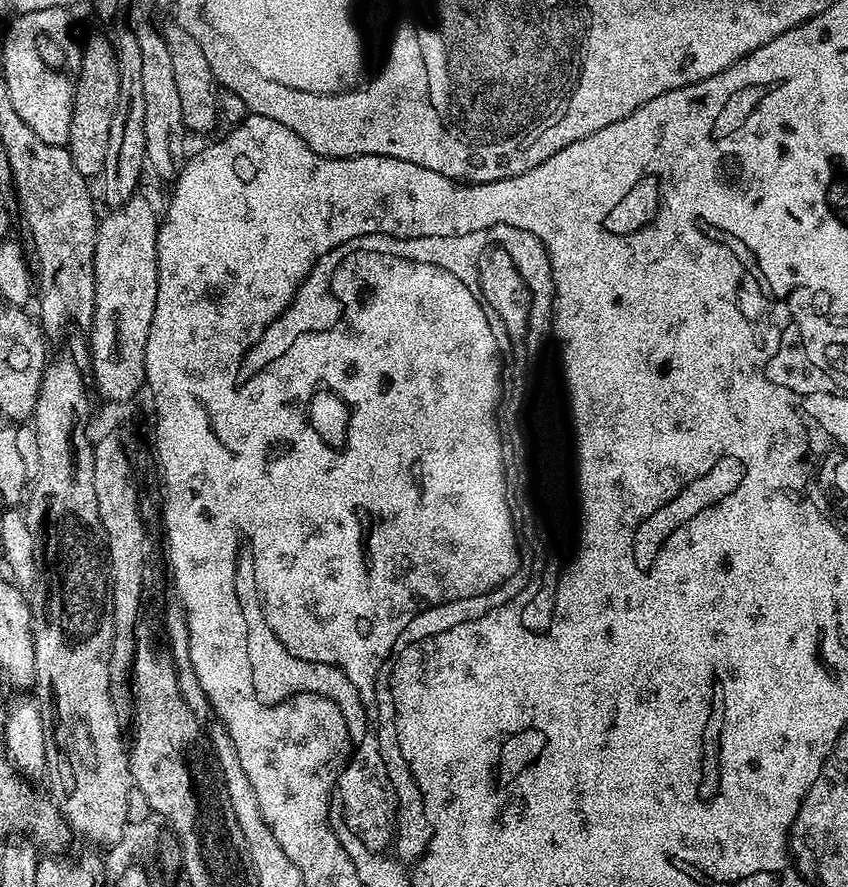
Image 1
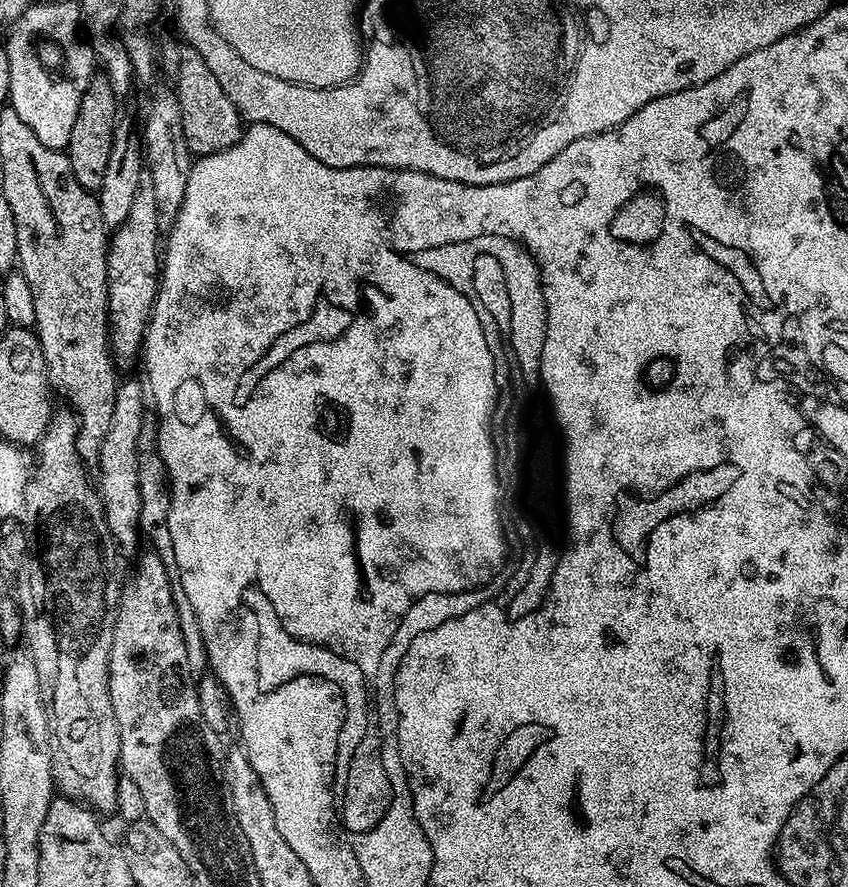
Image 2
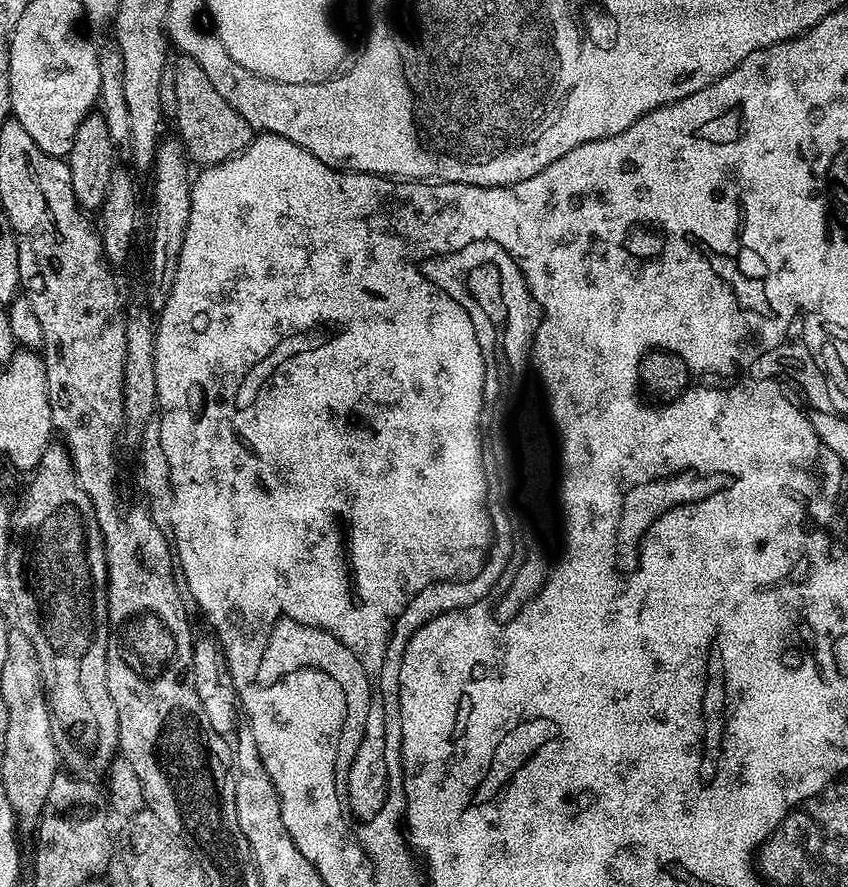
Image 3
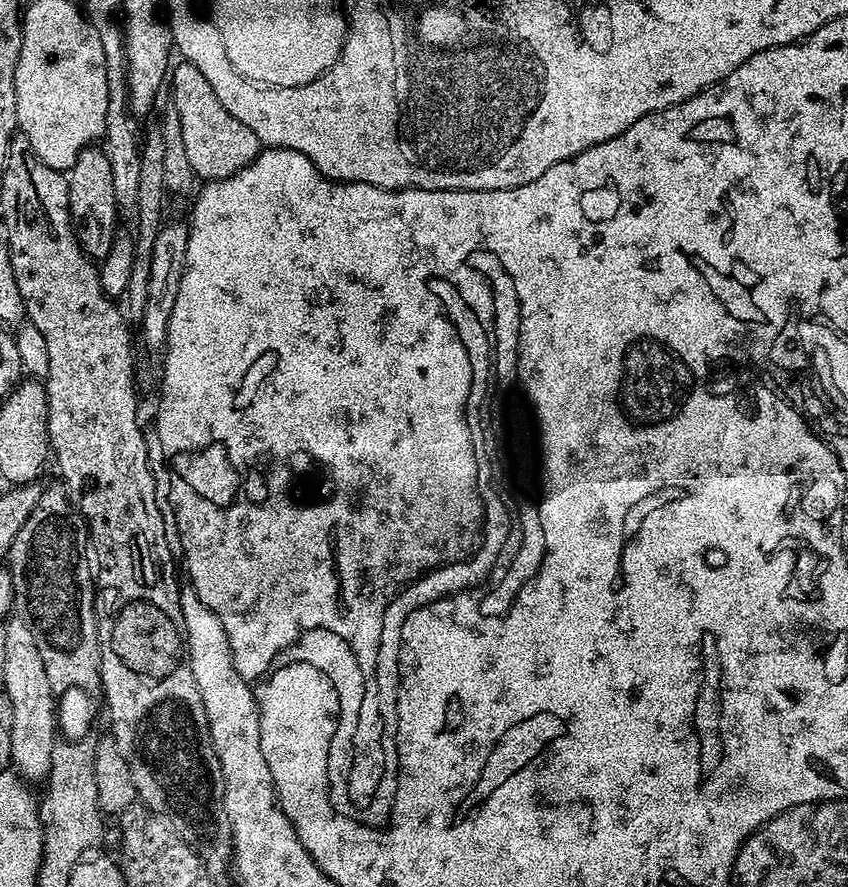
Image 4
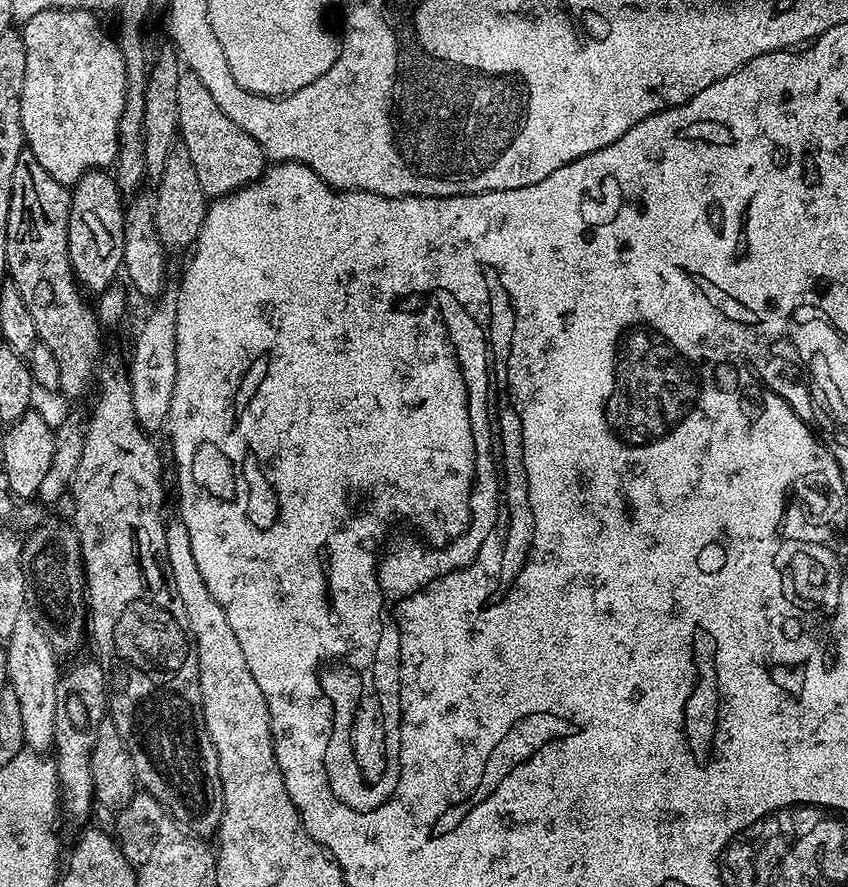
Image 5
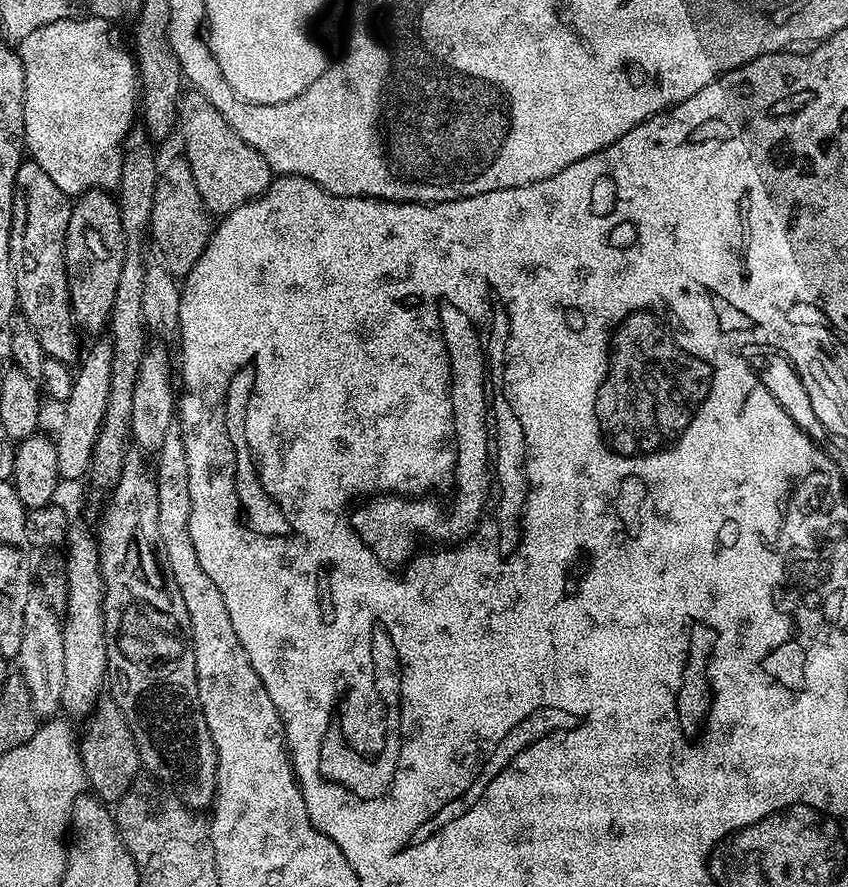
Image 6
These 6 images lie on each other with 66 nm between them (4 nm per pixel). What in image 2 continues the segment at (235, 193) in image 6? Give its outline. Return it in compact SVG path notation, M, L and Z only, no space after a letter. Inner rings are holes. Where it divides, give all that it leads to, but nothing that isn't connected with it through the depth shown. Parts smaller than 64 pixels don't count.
M184 46L179 55L178 74L174 78L174 93L182 114L182 130L185 142L192 154L197 157L209 156L215 152L226 150L240 140L242 117L240 111L230 102L230 98L222 90L218 78L210 71L210 66L202 59L198 50Z

